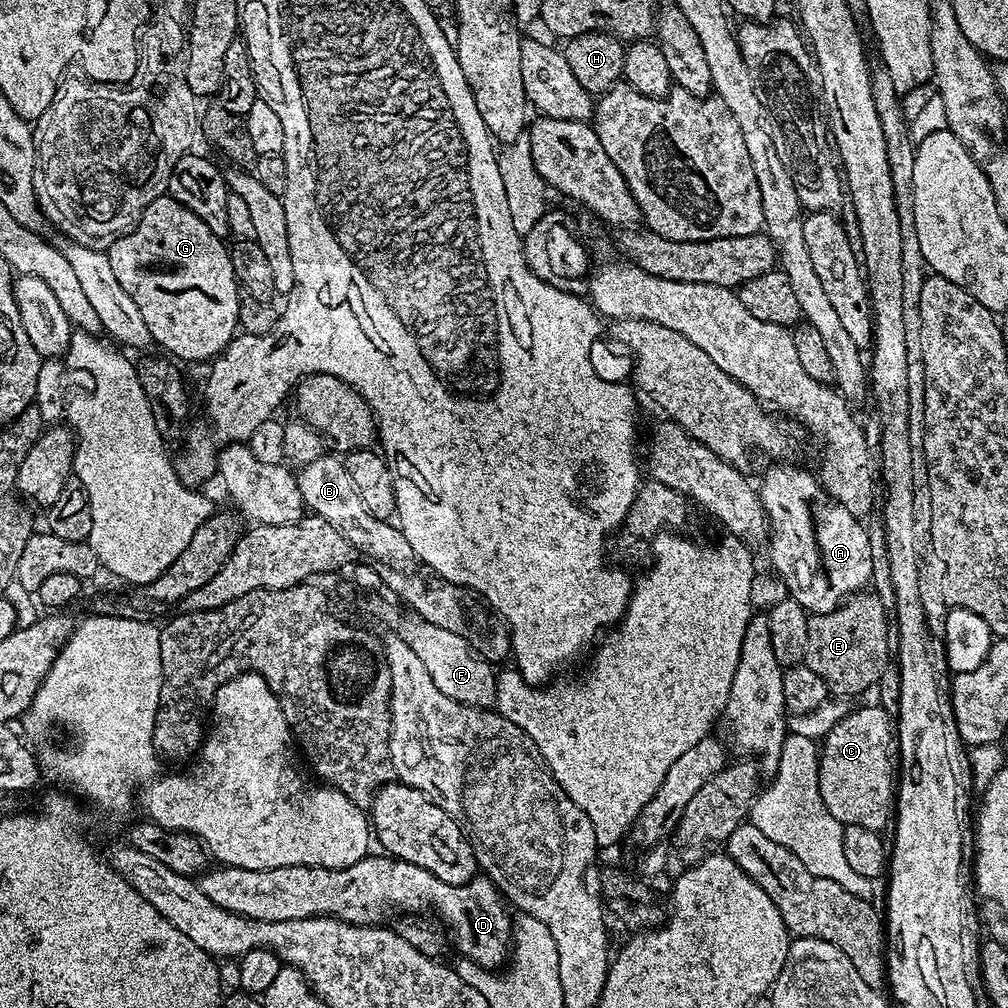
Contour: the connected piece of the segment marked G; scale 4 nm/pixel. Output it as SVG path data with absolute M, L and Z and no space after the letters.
M165 194L146 206L131 230L107 245L108 261L122 290L142 310L153 341L173 352L177 361L211 361L237 335L242 289L224 243L198 214Z

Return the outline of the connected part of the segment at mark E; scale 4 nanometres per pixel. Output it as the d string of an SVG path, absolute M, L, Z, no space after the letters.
M872 590L857 592L833 612L817 612L809 615L808 624L809 633L802 664L822 678L833 697L856 696L879 682L888 660L890 664L890 612L889 609L888 612L884 609L883 602L872 593Z

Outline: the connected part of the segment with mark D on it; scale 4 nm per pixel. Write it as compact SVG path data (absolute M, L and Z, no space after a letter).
M369 854L360 859L357 864L349 868L307 868L305 864L298 866L286 866L285 868L267 868L266 870L246 870L245 868L230 868L227 866L212 866L207 869L199 877L198 883L202 894L206 894L206 898L210 898L210 902L214 902L218 906L222 906L222 910L230 910L239 916L249 916L255 920L269 920L270 922L293 920L294 918L308 918L310 916L334 916L337 920L344 920L348 924L366 924L369 926L376 926L381 923L383 916L390 912L400 912L399 914L420 914L425 910L424 908L433 908L435 915L446 925L447 931L456 939L456 948L464 955L465 961L471 962L479 966L479 968L486 968L489 970L499 969L509 959L510 956L510 941L514 936L514 920L510 913L509 905L506 903L505 897L502 895L501 889L495 883L492 884L484 877L484 874L477 875L475 880L466 882L465 884L447 884L438 878L434 878L434 874L430 874L430 870L422 870L422 866L414 866L405 860L395 859L387 854Z

